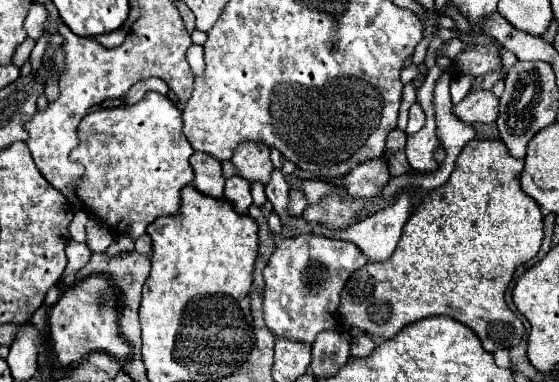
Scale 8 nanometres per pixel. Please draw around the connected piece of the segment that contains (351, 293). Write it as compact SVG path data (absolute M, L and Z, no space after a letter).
M471 140L459 154L455 170L447 184L429 192L419 208L405 222L395 254L387 262L371 262L357 270L341 292L341 320L347 328L359 328L367 334L393 338L407 324L429 316L449 316L469 326L487 352L513 348L525 332L523 322L505 302L505 290L517 266L531 260L543 240L543 214L533 198L519 184L523 158L513 158L501 140Z

